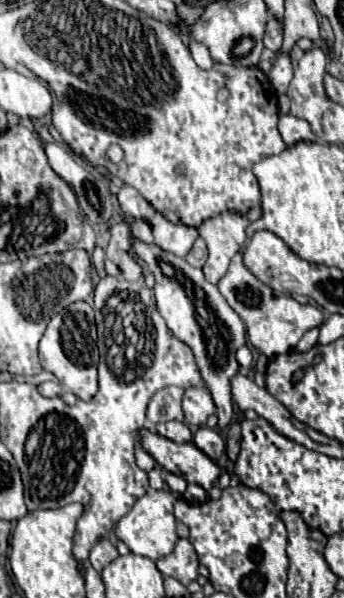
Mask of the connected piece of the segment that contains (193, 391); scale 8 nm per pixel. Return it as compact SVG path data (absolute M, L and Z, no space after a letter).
M187 388L183 396L183 412L185 422L203 426L211 414L215 414L215 402L211 400L211 392L203 388Z

